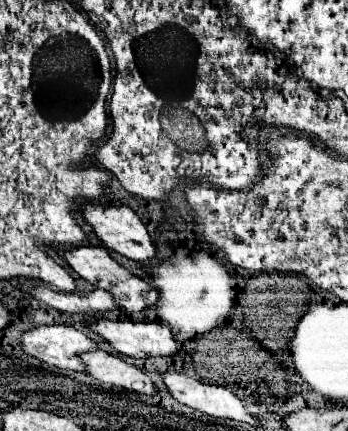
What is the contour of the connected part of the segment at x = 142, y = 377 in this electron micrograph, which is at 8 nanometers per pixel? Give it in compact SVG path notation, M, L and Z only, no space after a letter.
M97 349L97 351L87 351L85 355L81 355L81 359L87 363L87 373L103 383L119 385L119 387L125 387L129 391L137 391L143 395L159 393L155 383L143 369L125 363L117 355Z

